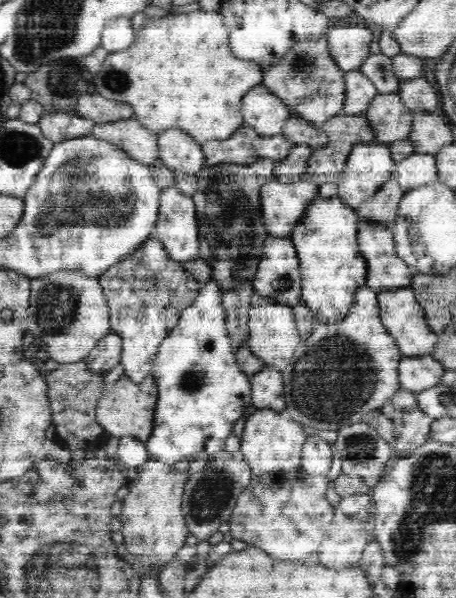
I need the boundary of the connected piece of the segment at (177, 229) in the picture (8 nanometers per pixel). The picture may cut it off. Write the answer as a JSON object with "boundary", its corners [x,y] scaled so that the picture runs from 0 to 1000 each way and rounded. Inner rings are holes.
{"boundary":[[[384,313],[353,318],[349,363],[333,395],[355,405],[375,435],[410,438],[439,431],[423,333]]]}

